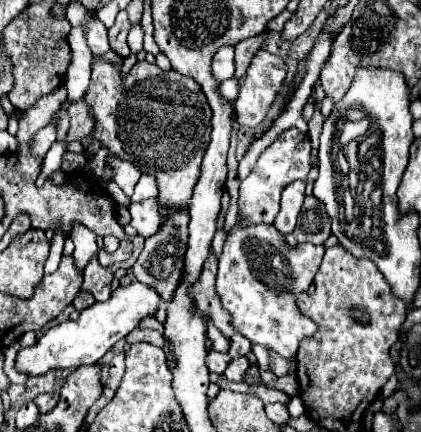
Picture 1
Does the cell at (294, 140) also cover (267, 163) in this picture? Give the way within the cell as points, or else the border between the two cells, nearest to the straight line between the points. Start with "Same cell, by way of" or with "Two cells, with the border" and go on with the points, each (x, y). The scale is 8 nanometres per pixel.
Same cell, by way of (279, 151)

